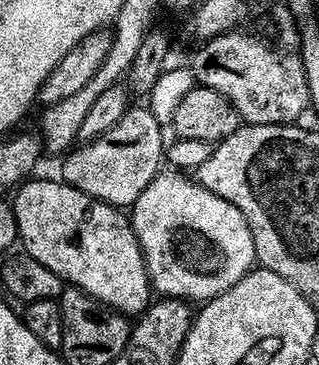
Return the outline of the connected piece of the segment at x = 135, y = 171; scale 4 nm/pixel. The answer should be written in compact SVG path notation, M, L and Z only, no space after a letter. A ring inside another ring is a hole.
M131 108L110 131L94 141L75 148L65 158L67 161L62 165L61 180L65 181L67 185L84 191L97 201L104 201L115 207L132 207L138 202L140 195L144 195L144 191L148 191L148 187L157 179L158 174L163 172L164 145L162 149L162 133L164 133L164 126L156 119L153 108Z

